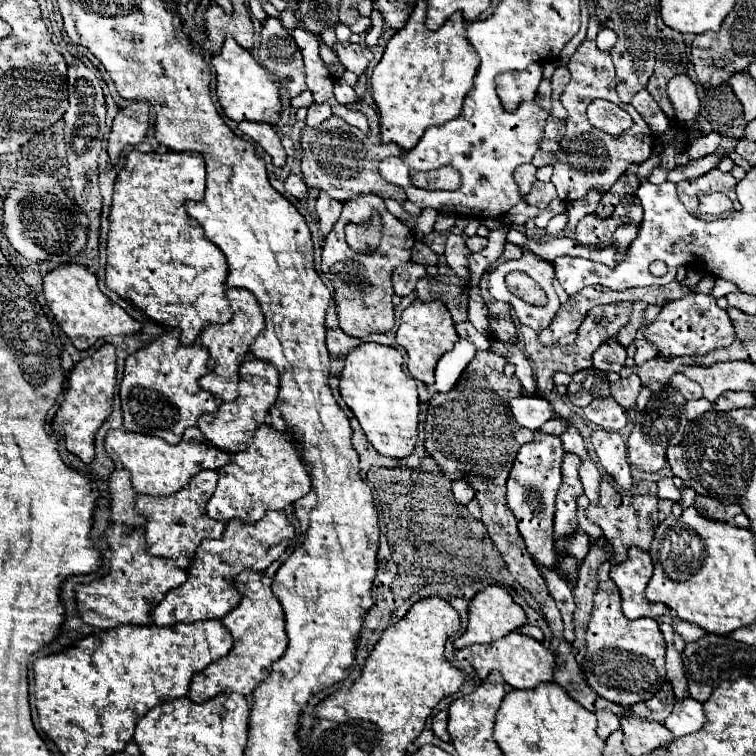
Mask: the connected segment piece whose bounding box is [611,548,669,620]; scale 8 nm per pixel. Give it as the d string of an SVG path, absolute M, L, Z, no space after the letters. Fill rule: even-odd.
M629 548L629 558L623 564L611 566L611 580L617 584L623 600L623 614L629 620L659 618L669 608L665 604L653 604L645 598L645 584L649 584L653 564L647 552Z

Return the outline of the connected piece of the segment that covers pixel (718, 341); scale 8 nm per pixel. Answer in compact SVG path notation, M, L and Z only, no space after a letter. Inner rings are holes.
M705 276L703 282L693 288L691 294L687 294L681 300L675 300L671 304L665 304L659 316L645 328L645 338L659 348L661 358L673 358L673 356L699 356L707 354L715 348L729 346L735 340L733 334L733 322L727 314L727 310L721 310L715 304L715 298L705 294L705 286L713 284L713 276Z

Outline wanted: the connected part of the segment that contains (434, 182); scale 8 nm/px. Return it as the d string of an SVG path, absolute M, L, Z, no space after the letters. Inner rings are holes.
M443 166L439 170L428 172L411 172L411 180L415 186L433 188L433 190L455 190L461 184L461 176L453 166Z

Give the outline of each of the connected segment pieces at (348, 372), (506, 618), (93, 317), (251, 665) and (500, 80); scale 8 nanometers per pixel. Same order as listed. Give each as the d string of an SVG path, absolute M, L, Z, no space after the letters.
M367 342L349 350L339 376L339 392L357 416L373 448L389 458L405 458L413 452L419 424L417 384L403 372L403 356L397 348Z
M489 586L489 588L483 588L481 592L477 592L477 596L473 596L473 600L469 602L469 624L467 624L467 630L465 630L463 636L459 636L453 642L453 646L459 650L459 648L465 648L465 646L473 646L473 644L493 642L493 640L499 640L505 634L517 630L525 622L527 622L527 618L525 618L523 608L513 602L509 592L505 588L501 588L501 586Z
M65 264L43 276L43 294L55 316L55 322L71 338L73 346L79 350L91 348L99 338L109 334L133 334L139 332L141 324L135 322L119 304L111 302L97 284L95 274L91 274L81 264Z
M241 572L233 582L233 588L239 590L241 602L221 620L235 640L233 648L227 656L209 664L209 668L193 676L187 694L187 698L193 702L205 702L215 698L217 694L233 694L233 692L241 696L251 696L255 686L269 676L271 664L279 660L287 650L289 640L285 632L285 614L279 600L273 596L269 582L265 584L259 574Z
M531 64L529 68L521 72L505 72L497 76L497 96L507 112L513 112L519 108L519 104L529 102L535 98L537 86L543 78L543 66Z

